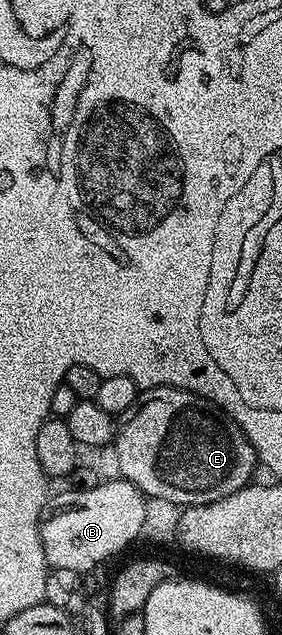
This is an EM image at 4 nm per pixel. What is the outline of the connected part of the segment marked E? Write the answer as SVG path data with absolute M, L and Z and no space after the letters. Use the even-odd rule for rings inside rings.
M150 386L141 389L136 395L134 404L130 404L130 408L126 408L126 412L119 415L118 425L115 427L114 445L118 454L119 477L126 482L133 482L140 489L140 493L149 499L161 498L162 500L170 500L171 504L176 504L181 508L210 504L211 502L218 501L220 498L225 498L234 492L238 492L242 487L249 485L253 481L252 473L258 470L258 455L254 452L250 440L242 432L240 422L235 417L234 419L230 417L232 416L221 412L212 403L204 398L196 397L188 390L179 390L173 386Z

